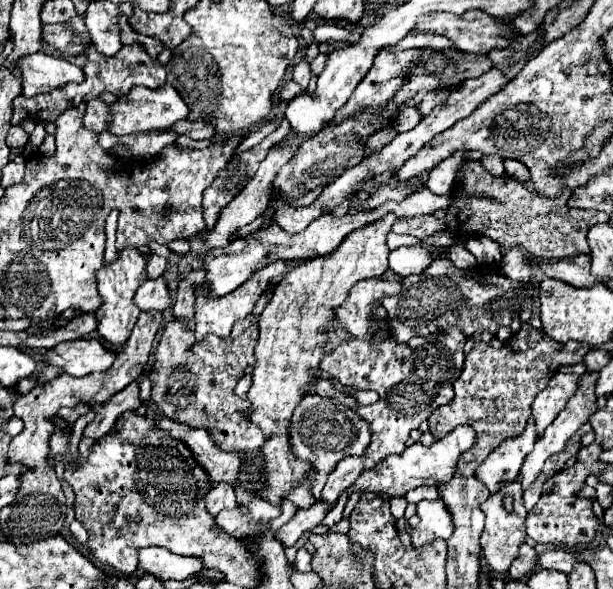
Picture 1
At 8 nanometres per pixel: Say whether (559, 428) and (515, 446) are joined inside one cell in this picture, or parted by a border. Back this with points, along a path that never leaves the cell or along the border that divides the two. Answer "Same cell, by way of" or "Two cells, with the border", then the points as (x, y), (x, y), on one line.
Two cells, with the border (517, 478), (517, 476), (519, 476), (520, 469), (522, 468), (526, 455), (532, 452), (532, 449), (534, 448), (536, 441), (539, 439), (539, 436)

